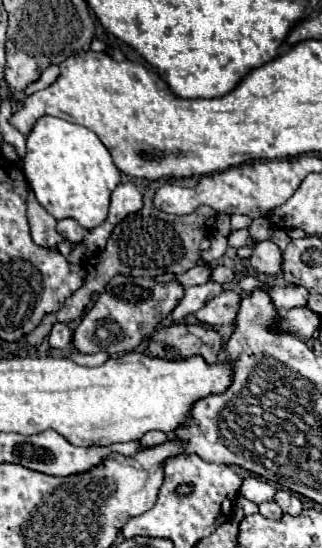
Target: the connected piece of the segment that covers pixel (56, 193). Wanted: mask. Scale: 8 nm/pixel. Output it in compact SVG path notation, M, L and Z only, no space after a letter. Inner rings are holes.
M43 116L27 138L27 154L23 170L37 200L57 218L75 218L83 228L91 230L107 220L109 196L121 182L103 142L85 126Z

